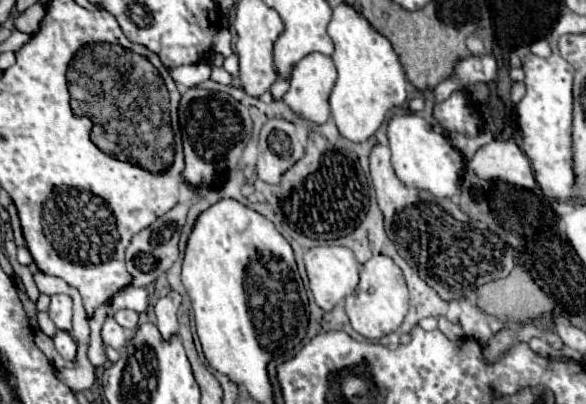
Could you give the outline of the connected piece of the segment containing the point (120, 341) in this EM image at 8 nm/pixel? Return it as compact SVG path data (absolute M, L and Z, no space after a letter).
M108 316L106 318L106 322L104 322L104 328L102 328L102 340L104 340L104 344L108 344L108 346L112 346L114 350L122 350L122 346L126 344L126 332L118 326L118 322L112 318L112 316Z

